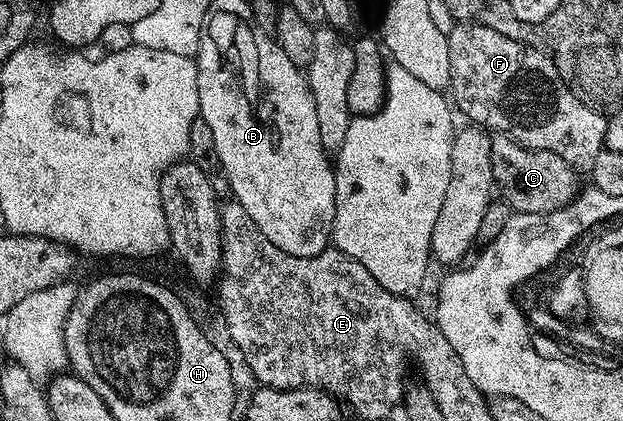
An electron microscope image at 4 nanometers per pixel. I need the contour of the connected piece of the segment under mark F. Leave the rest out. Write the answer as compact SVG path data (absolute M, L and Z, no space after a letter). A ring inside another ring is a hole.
M457 22L453 27L448 27L447 52L451 56L448 89L453 90L452 105L458 111L461 109L470 123L489 132L508 134L532 150L555 152L555 156L563 156L563 160L567 160L567 164L578 172L592 171L599 152L605 149L606 115L587 108L587 104L571 93L569 85L561 79L544 50L511 40L499 32L496 25L481 25L477 22Z

